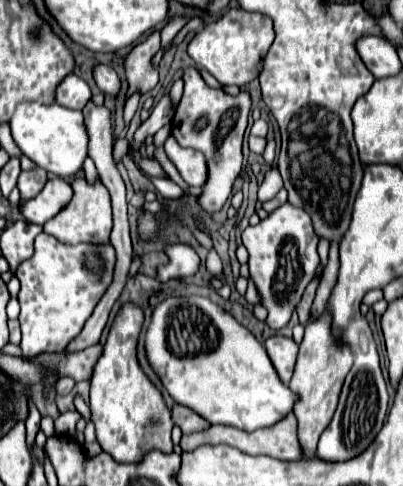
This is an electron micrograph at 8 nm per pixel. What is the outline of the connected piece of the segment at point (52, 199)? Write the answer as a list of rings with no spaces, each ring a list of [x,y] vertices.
[[[55,176],[47,180],[45,188],[39,192],[37,198],[21,206],[21,214],[29,222],[43,226],[47,220],[57,216],[57,212],[61,212],[61,208],[65,208],[65,204],[69,204],[71,198],[73,198],[71,182]]]

